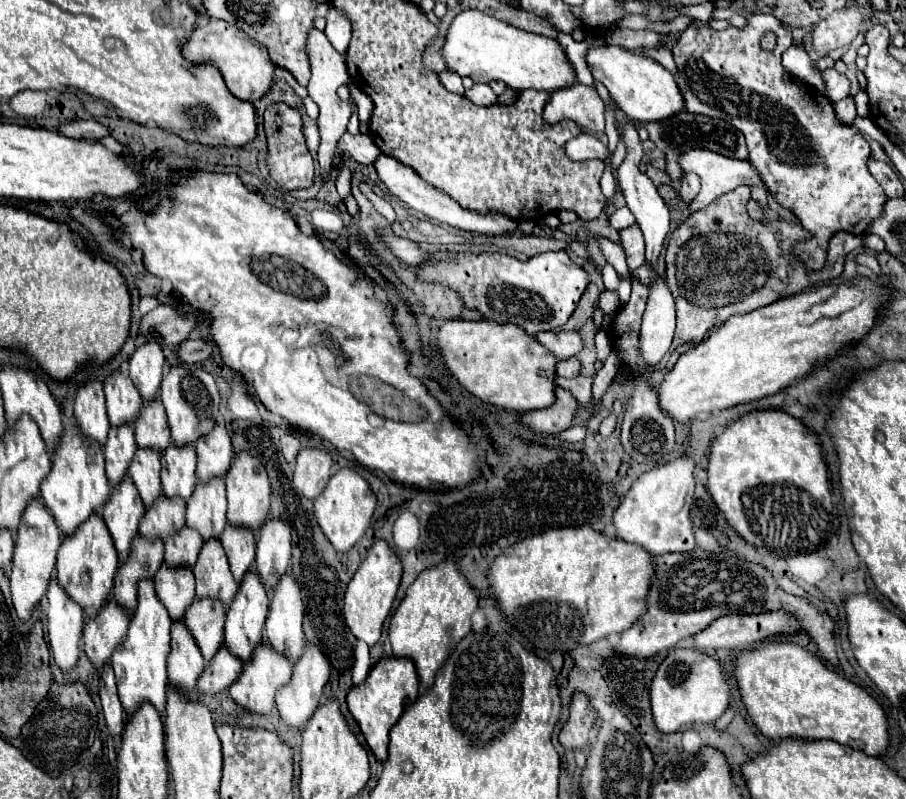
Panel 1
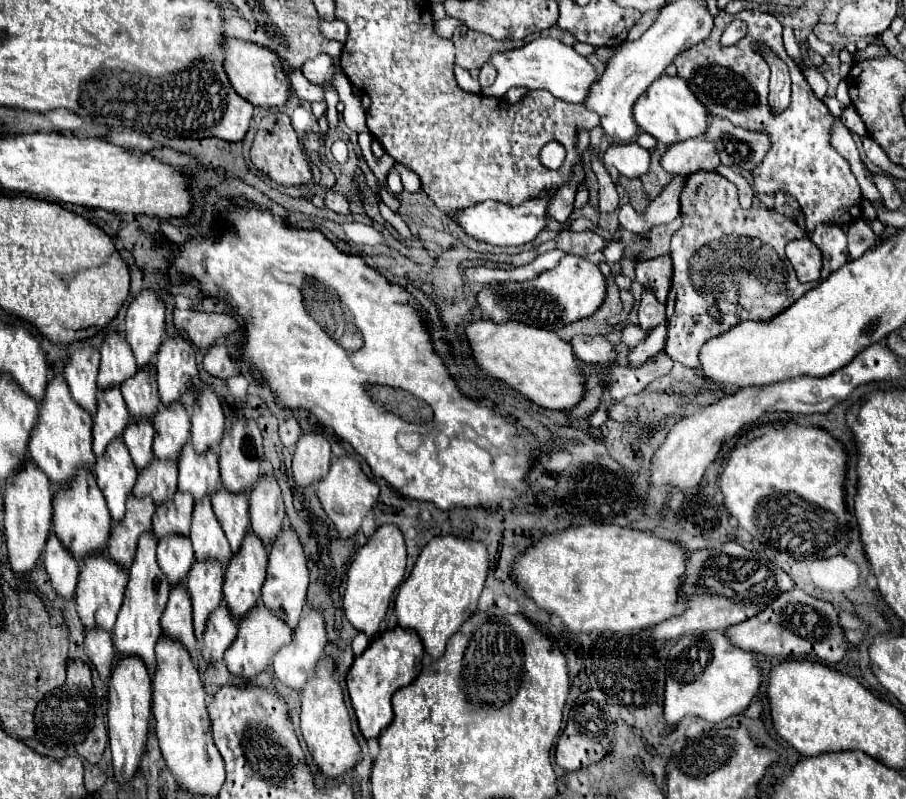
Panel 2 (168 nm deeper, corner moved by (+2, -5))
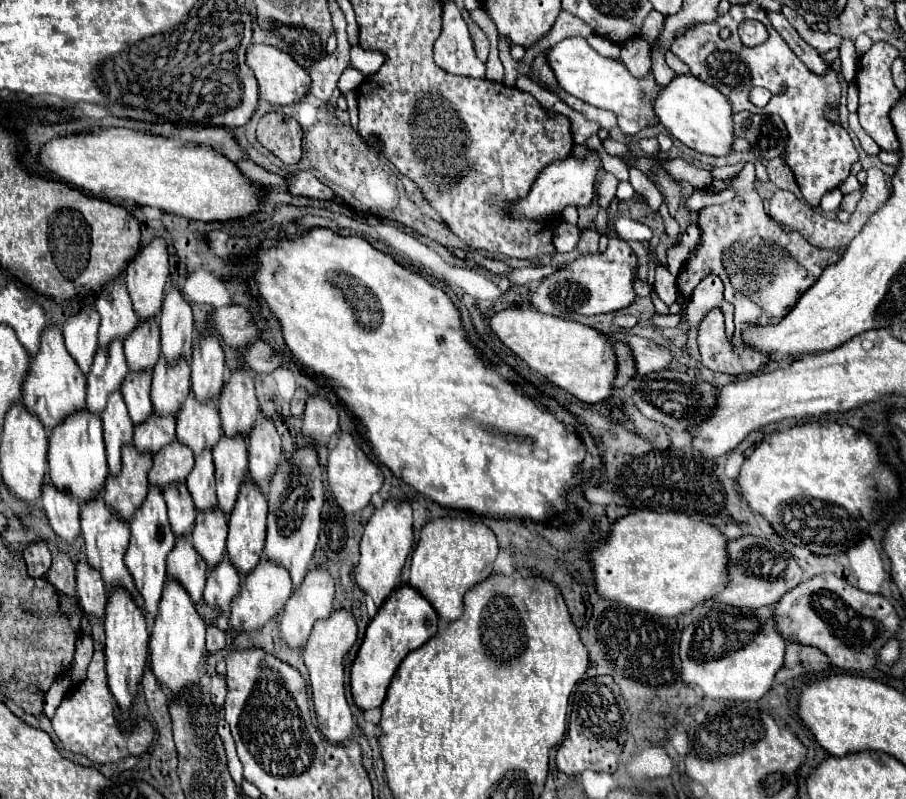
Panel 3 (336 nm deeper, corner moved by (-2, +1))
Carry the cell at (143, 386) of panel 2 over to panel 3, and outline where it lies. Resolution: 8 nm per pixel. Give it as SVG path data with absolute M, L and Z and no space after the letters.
M150 321L150 325L138 325L134 329L134 337L124 345L128 369L134 373L152 371L160 357L160 327L158 321Z

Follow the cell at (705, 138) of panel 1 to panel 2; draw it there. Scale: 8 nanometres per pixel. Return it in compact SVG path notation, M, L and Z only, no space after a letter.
M710 117L704 139L718 145L718 155L724 165L734 165L742 171L754 171L766 151L770 151L770 137L766 133L746 131L722 117Z

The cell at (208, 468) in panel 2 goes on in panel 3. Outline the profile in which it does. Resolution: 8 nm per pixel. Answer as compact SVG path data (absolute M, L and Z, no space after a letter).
M190 393L190 401L182 405L182 413L176 421L176 435L182 445L192 449L194 457L202 455L206 449L212 451L222 437L218 409L198 405L198 401L194 401L194 395Z

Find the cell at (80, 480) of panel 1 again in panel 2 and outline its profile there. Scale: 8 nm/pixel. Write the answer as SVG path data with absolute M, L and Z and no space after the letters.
M56 373L50 377L50 383L46 383L46 399L42 399L38 407L38 419L28 443L28 453L56 489L68 483L78 469L94 471L96 457L92 453L92 415L86 415L86 411L74 403L62 373Z

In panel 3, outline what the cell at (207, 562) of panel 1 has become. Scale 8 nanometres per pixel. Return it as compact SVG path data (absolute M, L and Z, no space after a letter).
M202 453L202 457L196 457L194 473L190 473L190 481L186 481L186 487L192 495L194 507L198 513L216 509L216 489L214 489L214 463L212 453Z

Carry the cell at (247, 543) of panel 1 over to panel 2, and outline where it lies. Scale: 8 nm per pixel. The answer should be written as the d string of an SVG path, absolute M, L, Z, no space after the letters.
M220 485L220 491L212 495L212 507L228 537L232 551L238 551L250 525L248 495L226 495L226 491L222 491Z

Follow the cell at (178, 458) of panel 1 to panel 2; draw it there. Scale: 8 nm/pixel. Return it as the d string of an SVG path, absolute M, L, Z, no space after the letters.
M178 403L178 407L162 407L158 411L158 419L154 419L154 455L160 459L178 461L184 443L190 439L190 415L186 407Z

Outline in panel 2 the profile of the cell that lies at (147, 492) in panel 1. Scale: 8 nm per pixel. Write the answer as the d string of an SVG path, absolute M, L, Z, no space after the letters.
M130 423L130 427L126 427L126 435L122 437L136 469L144 469L152 459L152 439L154 439L152 423Z

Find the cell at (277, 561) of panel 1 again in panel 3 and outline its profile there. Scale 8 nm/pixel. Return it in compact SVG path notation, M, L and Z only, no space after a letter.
M260 417L254 437L248 441L248 477L262 491L266 491L268 483L272 481L280 465L280 455L280 437L274 423L266 417Z

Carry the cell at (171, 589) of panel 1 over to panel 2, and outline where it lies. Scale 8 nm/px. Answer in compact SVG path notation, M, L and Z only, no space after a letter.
M166 535L166 539L158 543L158 563L170 585L184 581L194 563L190 539L182 539L182 535Z

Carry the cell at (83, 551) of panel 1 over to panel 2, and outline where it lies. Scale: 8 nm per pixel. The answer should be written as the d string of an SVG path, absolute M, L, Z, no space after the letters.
M78 475L78 479L74 479L74 487L70 487L66 495L52 495L52 507L54 507L54 533L78 557L80 563L86 555L106 549L112 519L106 507L106 499L100 487L94 483L94 475Z

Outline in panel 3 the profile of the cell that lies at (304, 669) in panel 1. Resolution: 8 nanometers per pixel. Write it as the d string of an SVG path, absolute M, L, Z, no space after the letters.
M312 569L306 575L306 581L298 591L292 593L290 601L286 603L284 615L280 617L280 637L286 643L288 649L304 649L308 643L308 637L314 629L314 623L320 619L328 619L332 615L332 597L334 597L334 581L324 569Z

